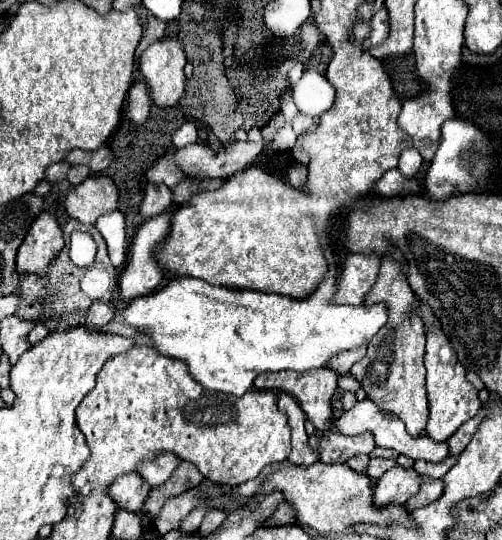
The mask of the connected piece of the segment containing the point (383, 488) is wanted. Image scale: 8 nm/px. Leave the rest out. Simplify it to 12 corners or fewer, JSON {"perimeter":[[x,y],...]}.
{"perimeter":[[393,466],[375,482],[375,504],[405,504],[419,492],[413,468]]}

